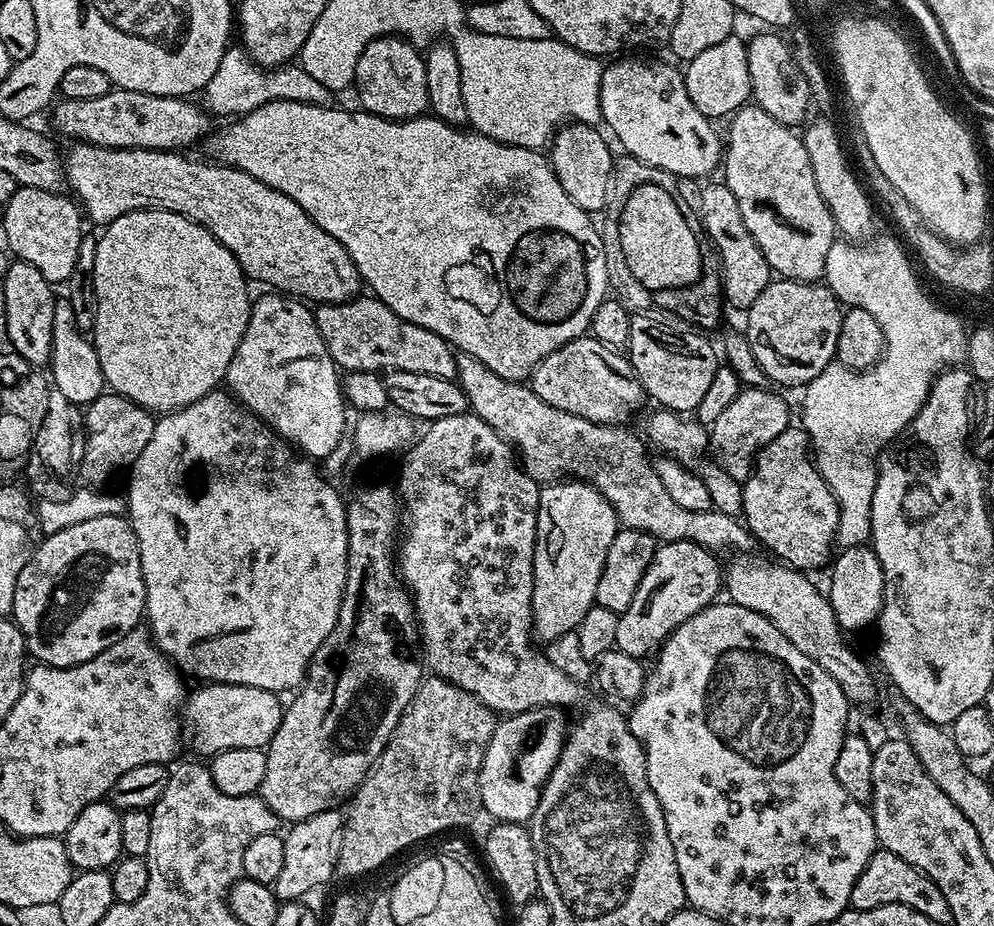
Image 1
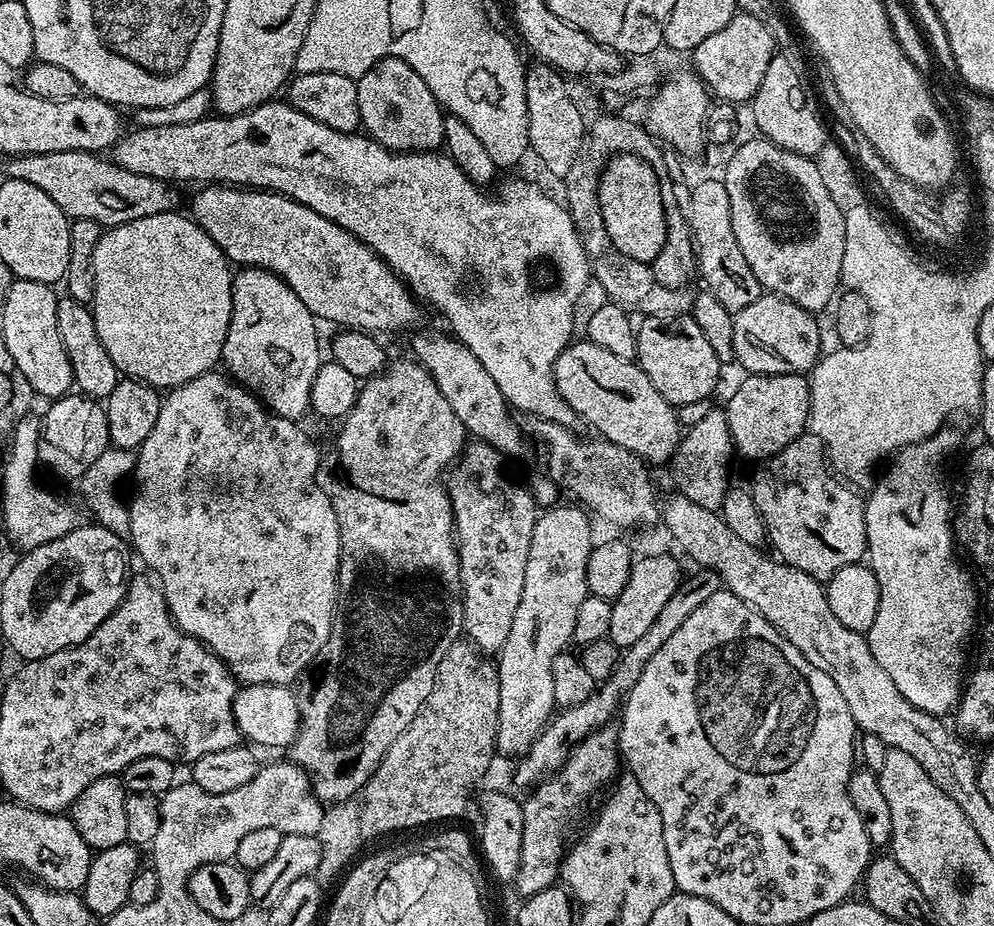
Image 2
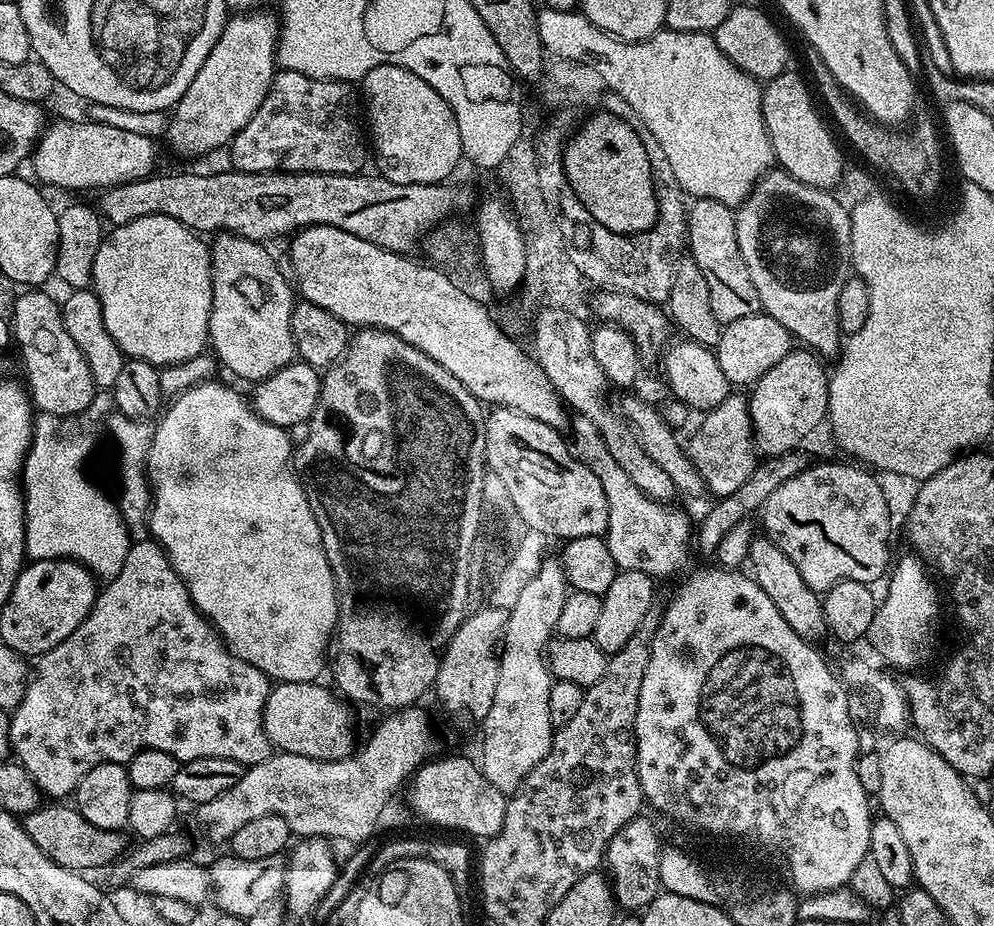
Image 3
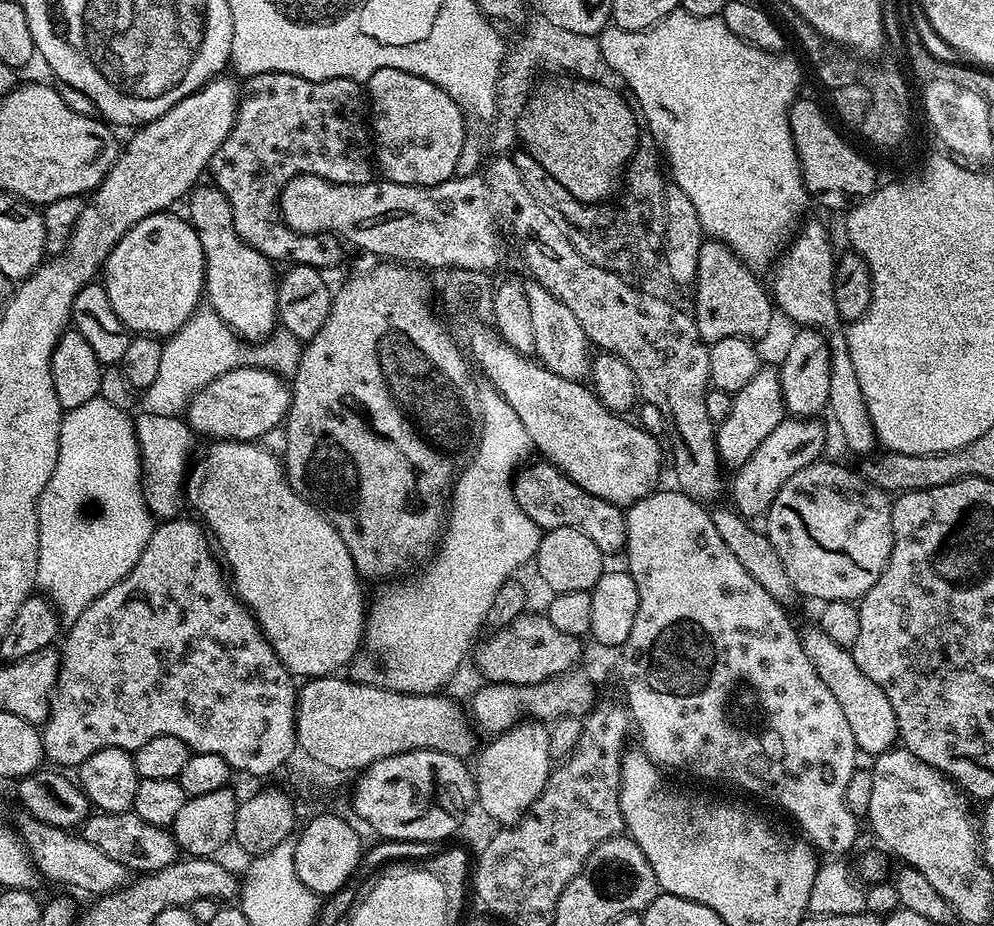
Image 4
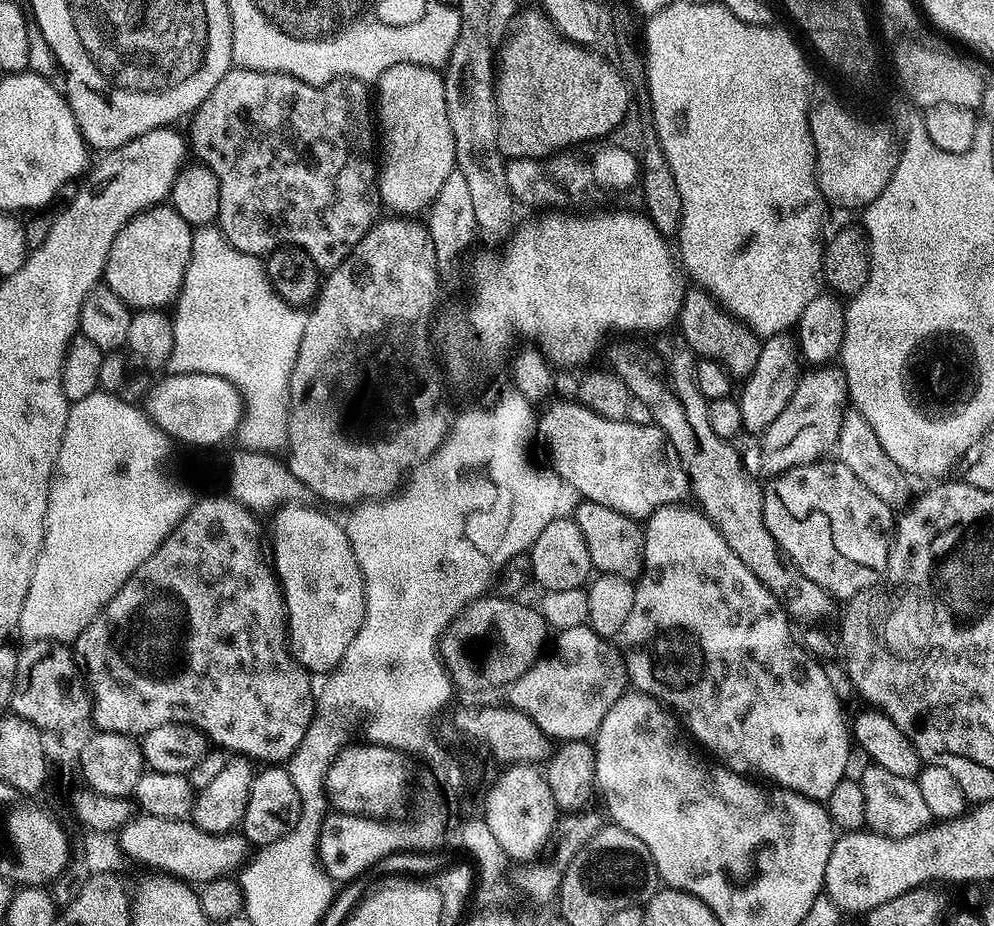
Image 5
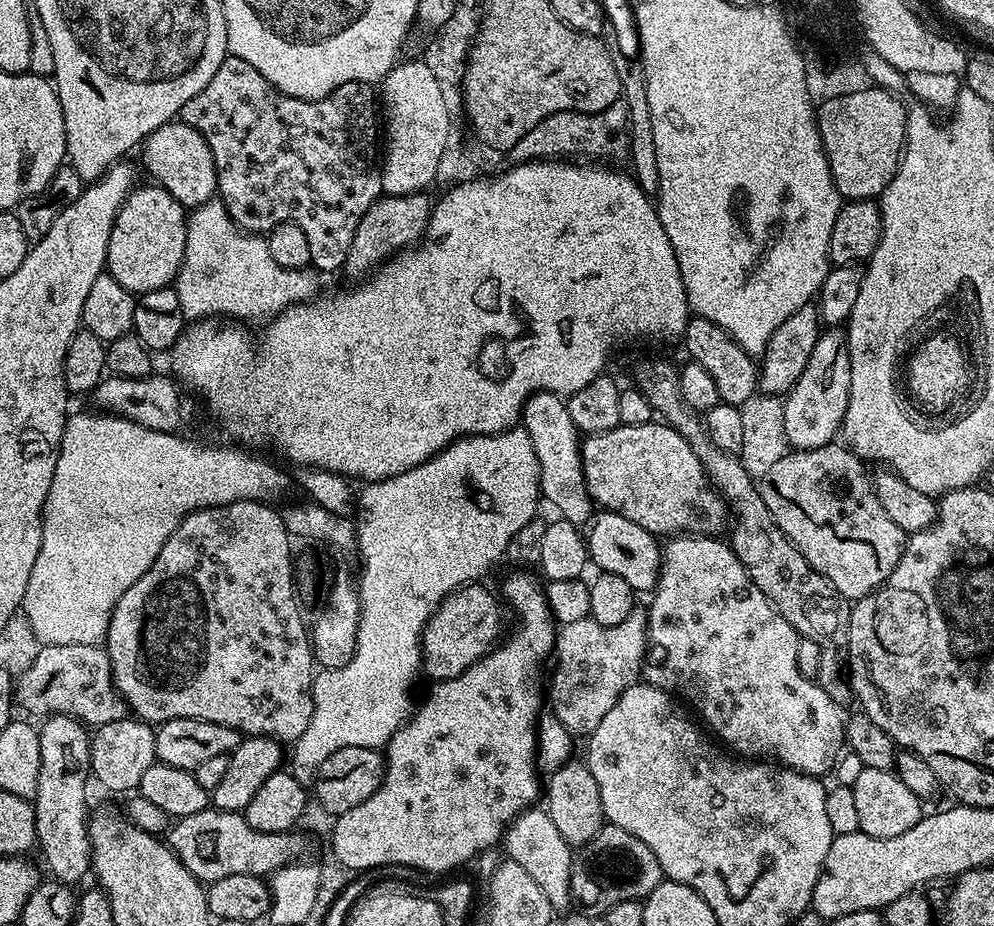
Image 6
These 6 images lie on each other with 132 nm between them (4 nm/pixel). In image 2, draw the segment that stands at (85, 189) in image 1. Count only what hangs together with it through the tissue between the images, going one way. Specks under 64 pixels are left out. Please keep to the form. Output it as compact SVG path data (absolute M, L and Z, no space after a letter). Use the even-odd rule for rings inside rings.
M204 186L199 191L192 200L190 215L202 230L206 230L206 234L210 234L229 261L236 266L265 268L282 277L294 294L302 298L317 321L329 320L332 324L340 324L336 326L341 329L369 334L400 332L403 328L417 327L415 324L420 320L421 305L408 285L373 248L363 244L342 226L322 218L322 214L279 192L245 190L240 186Z

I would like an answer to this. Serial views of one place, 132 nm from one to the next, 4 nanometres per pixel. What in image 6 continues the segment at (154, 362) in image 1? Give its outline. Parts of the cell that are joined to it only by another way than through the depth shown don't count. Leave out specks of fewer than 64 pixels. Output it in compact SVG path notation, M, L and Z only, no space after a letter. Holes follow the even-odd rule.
M159 186L140 187L133 187L114 218L106 265L107 275L133 294L167 288L175 281L184 261L188 225L184 205L168 191Z

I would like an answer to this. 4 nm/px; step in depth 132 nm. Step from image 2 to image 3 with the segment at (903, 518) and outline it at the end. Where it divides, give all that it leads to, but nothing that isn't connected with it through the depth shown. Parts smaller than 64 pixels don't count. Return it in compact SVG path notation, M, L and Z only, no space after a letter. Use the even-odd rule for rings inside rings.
M915 555L904 556L897 564L895 561L886 580L888 593L879 601L874 622L870 622L870 630L866 637L867 643L872 643L873 650L886 663L893 664L896 668L908 668L904 670L916 670L919 669L916 668L919 664L927 662L928 655L932 652L932 639L936 636L936 623L940 620L940 592L936 589L935 583L937 584L937 581L930 575L924 561Z

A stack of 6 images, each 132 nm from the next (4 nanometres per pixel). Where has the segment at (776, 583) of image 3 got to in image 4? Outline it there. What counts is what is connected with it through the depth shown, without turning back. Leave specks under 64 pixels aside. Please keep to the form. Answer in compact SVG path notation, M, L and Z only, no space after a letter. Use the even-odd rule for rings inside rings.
M812 626L808 633L803 633L802 639L818 678L826 682L830 694L838 698L838 706L842 706L842 714L846 714L846 723L850 726L850 734L854 734L857 749L865 751L871 758L889 752L900 735L894 706L890 706L890 698L886 698L883 690L874 682L870 682L870 678L866 678L862 670L858 670L858 662L854 662L851 651L838 646L838 642L834 642L834 638L827 636L820 627Z

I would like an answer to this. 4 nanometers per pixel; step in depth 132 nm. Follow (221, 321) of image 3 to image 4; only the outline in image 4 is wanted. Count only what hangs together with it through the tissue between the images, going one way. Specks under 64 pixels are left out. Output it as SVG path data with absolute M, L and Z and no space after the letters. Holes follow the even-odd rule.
M201 182L186 197L186 219L198 234L204 251L204 291L207 303L231 326L237 336L248 342L258 342L270 336L277 327L277 273L272 273L273 261L258 250L246 246L234 230L234 214L226 194L211 182Z

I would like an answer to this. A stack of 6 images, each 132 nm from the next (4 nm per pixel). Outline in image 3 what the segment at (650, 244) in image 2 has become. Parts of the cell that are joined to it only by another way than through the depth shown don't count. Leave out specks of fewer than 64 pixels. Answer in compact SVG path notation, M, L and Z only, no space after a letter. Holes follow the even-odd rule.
M596 110L591 114L593 116L582 124L584 136L573 135L564 146L563 169L571 190L580 200L584 210L606 230L628 237L650 231L656 224L659 204L655 198L651 160L647 157L646 146L638 138L634 128L614 113Z

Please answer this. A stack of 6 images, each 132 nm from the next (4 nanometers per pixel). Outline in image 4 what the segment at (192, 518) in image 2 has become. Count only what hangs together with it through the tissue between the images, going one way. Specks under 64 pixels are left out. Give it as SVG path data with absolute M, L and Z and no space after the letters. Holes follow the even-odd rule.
M216 440L209 444L212 445L209 446L208 453L197 464L195 461L194 467L187 477L186 500L189 505L193 504L196 507L197 514L195 513L195 515L202 521L203 527L210 530L211 539L226 565L231 587L236 595L247 604L249 612L256 617L261 630L264 631L264 637L268 639L274 650L274 654L280 659L282 666L286 666L286 670L292 673L293 677L315 678L339 673L341 671L339 668L359 648L362 648L362 641L366 636L366 604L364 608L364 592L360 589L362 577L356 573L354 558L350 554L350 550L346 550L346 542L342 542L338 530L334 530L334 526L330 523L328 517L315 504L305 500L303 496L298 495L288 485L284 475L284 465L277 453L275 456L270 449L263 448L263 443L247 440Z

